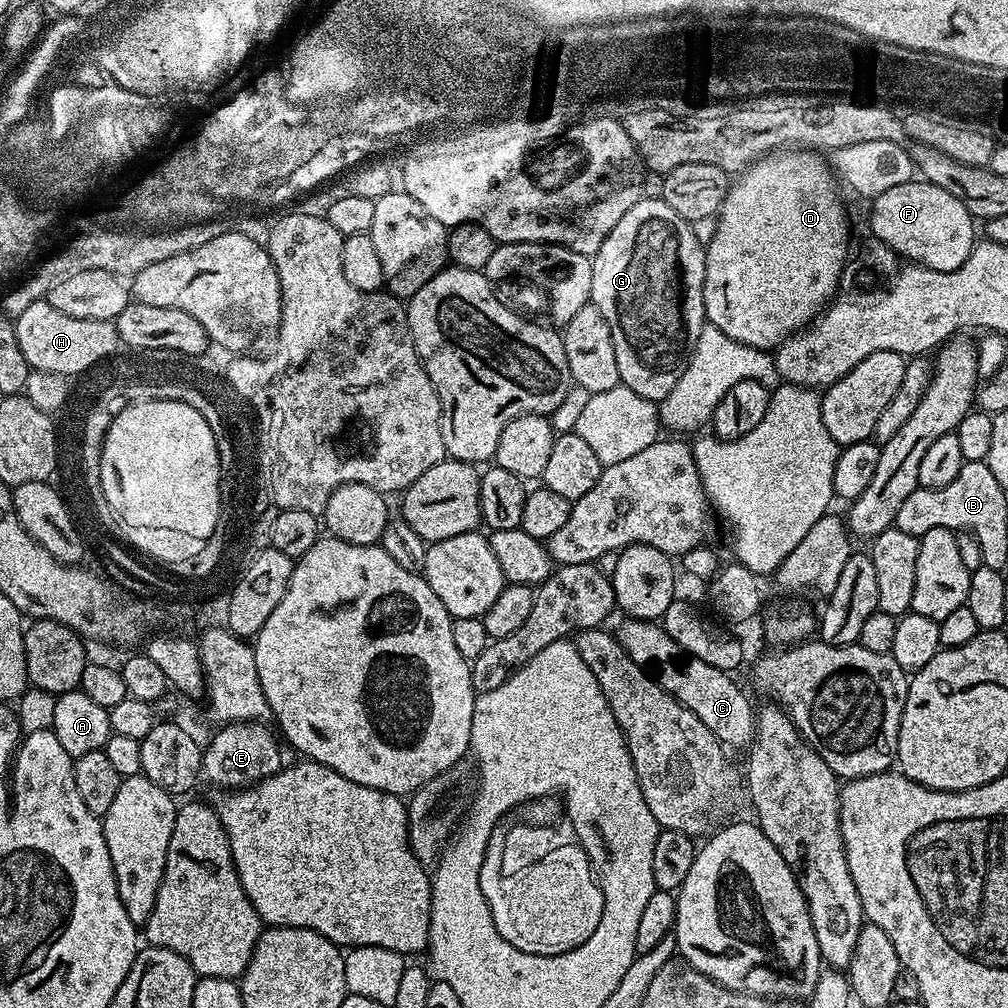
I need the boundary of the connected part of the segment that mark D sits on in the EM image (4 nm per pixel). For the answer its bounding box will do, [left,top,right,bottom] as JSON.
[704,150,848,350]

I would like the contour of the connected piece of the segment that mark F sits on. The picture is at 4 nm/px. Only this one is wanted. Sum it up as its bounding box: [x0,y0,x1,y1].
[868,178,977,272]

